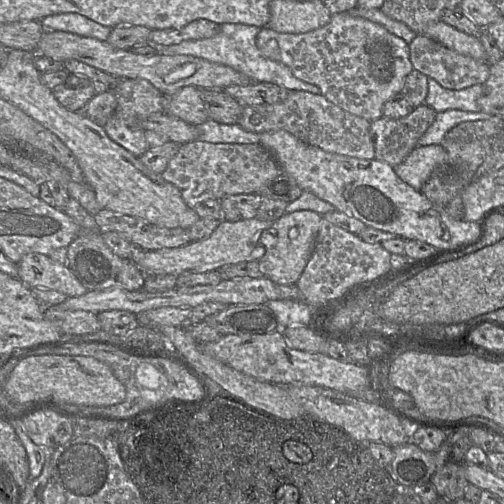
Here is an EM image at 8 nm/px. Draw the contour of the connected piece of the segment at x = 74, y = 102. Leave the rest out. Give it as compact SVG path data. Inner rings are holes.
M69 73L69 76L53 90L61 105L72 112L83 113L88 102L96 95L92 81L83 75Z

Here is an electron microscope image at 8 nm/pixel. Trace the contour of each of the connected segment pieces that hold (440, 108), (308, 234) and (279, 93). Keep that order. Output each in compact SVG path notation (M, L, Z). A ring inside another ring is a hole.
M428 78L428 93L425 104L437 113L457 109L463 111L480 111L477 100L483 92L482 84L475 84L462 90L442 87L434 78Z
M300 210L284 214L263 231L260 244L264 246L264 255L258 259L259 268L264 277L280 285L294 285L303 273L315 247L322 216L310 210Z
M269 82L231 85L221 90L236 99L243 107L282 102L290 90Z

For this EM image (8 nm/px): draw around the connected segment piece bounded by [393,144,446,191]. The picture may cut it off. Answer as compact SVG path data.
M440 144L419 145L405 158L405 160L394 166L396 175L405 183L420 191L422 186L430 177L434 168L446 160L446 151Z

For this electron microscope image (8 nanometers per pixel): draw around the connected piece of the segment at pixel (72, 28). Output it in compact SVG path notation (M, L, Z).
M78 13L55 14L39 22L45 31L64 31L100 41L106 41L112 31L112 28L103 26Z

